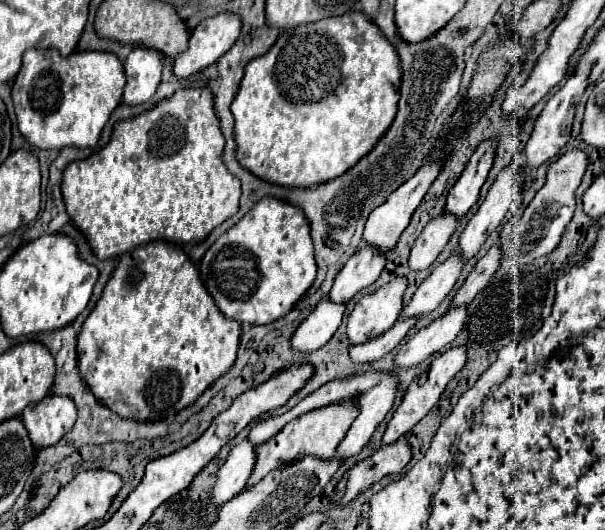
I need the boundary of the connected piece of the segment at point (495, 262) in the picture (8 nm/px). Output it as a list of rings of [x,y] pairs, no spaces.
[[[492,246],[484,258],[478,260],[478,264],[474,266],[474,270],[468,274],[466,282],[462,284],[462,288],[456,292],[454,296],[454,304],[470,304],[472,298],[492,280],[494,272],[500,268],[502,262],[502,250],[500,246]]]

